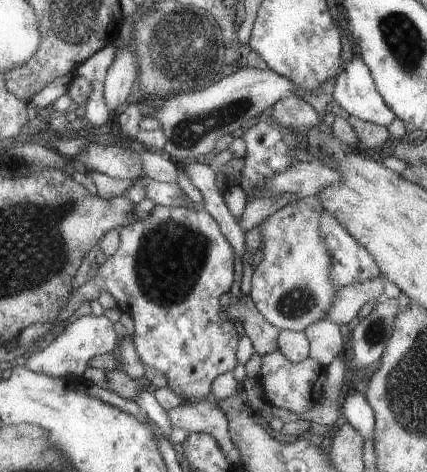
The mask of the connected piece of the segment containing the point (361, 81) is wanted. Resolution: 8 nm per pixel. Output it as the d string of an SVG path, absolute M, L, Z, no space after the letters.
M356 52L341 63L335 78L332 96L350 115L386 128L396 118L378 92L370 69Z

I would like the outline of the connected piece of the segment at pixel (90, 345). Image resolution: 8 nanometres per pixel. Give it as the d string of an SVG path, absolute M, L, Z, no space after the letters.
M84 315L68 322L54 341L43 350L33 352L28 360L21 360L28 370L51 377L80 377L88 368L88 361L96 355L112 353L118 346L118 336L112 323L105 315Z

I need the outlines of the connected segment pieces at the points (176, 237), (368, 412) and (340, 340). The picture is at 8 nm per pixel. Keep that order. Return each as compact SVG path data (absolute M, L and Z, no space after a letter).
M155 205L154 208L148 213L139 217L131 223L126 223L120 231L120 243L117 252L106 259L103 265L100 265L98 273L90 282L86 281L81 287L75 286L71 293L67 296L67 303L61 310L60 316L50 323L34 323L24 330L16 338L17 344L34 344L46 337L51 331L53 331L58 325L62 325L65 321L68 321L75 313L77 308L81 305L82 300L93 301L98 299L100 293L103 291L110 292L117 302L117 306L122 312L126 312L132 316L135 326L135 335L133 336L133 344L140 360L145 364L146 368L156 368L160 370L167 378L167 387L171 389L175 394L180 393L181 397L186 397L189 400L201 400L210 398L211 384L214 378L219 374L231 371L236 366L236 347L238 344L238 332L234 327L234 323L226 317L223 312L224 309L220 305L219 297L222 297L225 292L230 290L230 286L234 284L234 250L228 239L221 234L221 230L216 219L206 210L198 210L175 207Z
M354 390L354 392L348 393L342 401L340 412L342 420L350 423L363 438L373 438L375 414L362 392Z
M330 320L313 322L303 333L309 340L309 356L325 367L348 350L346 329Z

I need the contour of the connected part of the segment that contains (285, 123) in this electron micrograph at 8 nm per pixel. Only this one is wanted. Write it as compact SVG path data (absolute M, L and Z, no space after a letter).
M286 94L272 105L272 116L269 117L275 125L281 127L299 126L308 129L319 124L320 114L303 98Z

